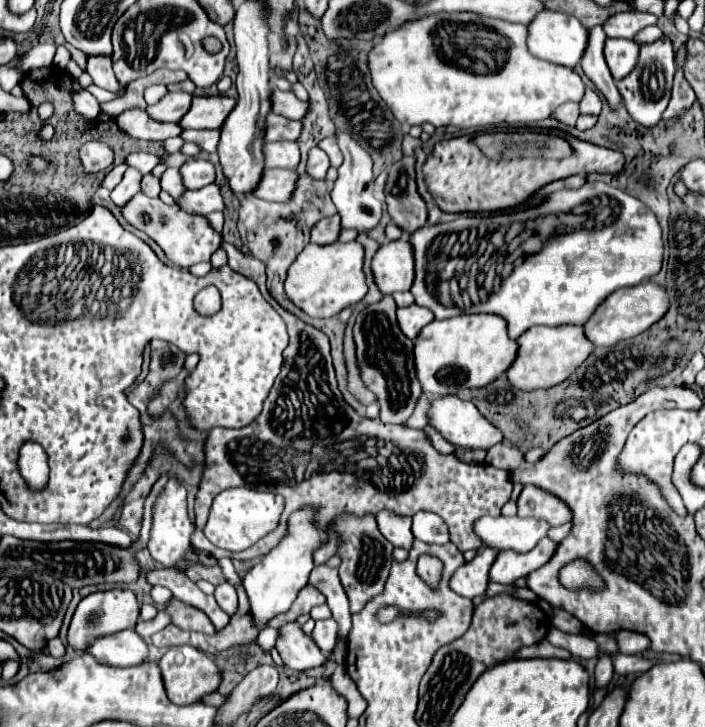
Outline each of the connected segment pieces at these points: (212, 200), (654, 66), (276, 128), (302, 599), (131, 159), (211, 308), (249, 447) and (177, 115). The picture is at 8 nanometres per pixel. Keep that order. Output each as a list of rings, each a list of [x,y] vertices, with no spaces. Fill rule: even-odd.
[[[211,183],[205,185],[197,191],[187,191],[185,193],[185,201],[181,201],[181,209],[185,209],[187,213],[201,213],[207,215],[211,211],[223,211],[223,197],[219,193],[219,185]]]
[[[661,37],[653,43],[647,43],[647,45],[641,45],[641,55],[639,55],[639,65],[637,69],[617,81],[617,89],[623,97],[623,103],[625,103],[625,109],[629,111],[629,115],[645,125],[647,129],[655,127],[659,121],[661,121],[661,115],[669,103],[669,93],[671,93],[671,83],[673,83],[673,73],[675,73],[675,53],[673,53],[673,45],[667,37]]]
[[[275,113],[269,115],[267,125],[269,125],[269,129],[265,133],[267,141],[281,141],[281,139],[297,141],[299,135],[301,135],[301,129],[303,129],[301,121],[291,121],[291,119],[275,115]]]
[[[305,585],[305,587],[301,589],[301,593],[297,595],[295,603],[291,605],[291,609],[285,611],[285,613],[279,613],[277,617],[273,617],[273,619],[267,623],[267,627],[281,627],[285,621],[295,621],[299,615],[309,613],[311,607],[324,603],[325,596],[319,591],[319,589],[315,589],[313,585]]]
[[[143,151],[129,155],[125,161],[128,166],[138,169],[143,175],[149,174],[159,162],[159,157],[151,153],[143,153]]]
[[[205,287],[194,298],[194,307],[203,316],[210,316],[221,308],[221,297],[215,287]]]
[[[221,243],[221,247],[227,253],[229,259],[229,267],[241,275],[245,275],[247,279],[253,279],[263,297],[277,309],[277,313],[283,317],[287,331],[289,331],[289,345],[283,353],[285,361],[281,367],[281,373],[277,375],[265,403],[263,403],[263,411],[259,413],[259,417],[241,427],[241,429],[223,429],[223,427],[215,427],[209,431],[207,437],[207,467],[205,467],[205,475],[203,481],[199,485],[199,493],[195,499],[195,513],[197,513],[197,529],[191,537],[191,543],[197,549],[203,549],[207,553],[211,553],[213,557],[221,559],[221,557],[229,557],[229,559],[259,559],[265,553],[269,553],[269,549],[273,549],[273,545],[277,545],[277,541],[281,541],[281,537],[285,535],[285,521],[289,517],[289,513],[301,509],[303,505],[319,505],[321,507],[321,527],[327,527],[327,523],[331,523],[337,515],[341,513],[353,513],[355,517],[363,517],[363,515],[377,515],[381,509],[389,509],[397,515],[403,517],[413,517],[417,511],[431,511],[437,513],[447,525],[449,525],[449,533],[451,533],[451,543],[455,543],[461,551],[467,549],[483,549],[483,541],[475,535],[473,531],[473,523],[479,517],[499,517],[501,507],[509,501],[511,497],[511,475],[505,473],[503,469],[497,469],[493,465],[481,463],[481,465],[469,465],[459,461],[455,455],[441,455],[439,451],[433,449],[431,441],[427,439],[427,435],[421,429],[411,429],[407,425],[389,425],[383,423],[379,419],[367,419],[361,417],[349,403],[343,401],[341,391],[337,389],[337,379],[335,379],[335,369],[331,365],[331,355],[329,355],[329,339],[323,331],[303,323],[299,317],[295,317],[293,313],[285,311],[265,289],[265,263],[251,257],[251,255],[243,255],[239,249],[235,249],[231,243]],[[229,487],[249,487],[249,489],[259,489],[265,487],[273,493],[279,493],[285,497],[285,509],[281,513],[279,525],[267,533],[261,541],[257,541],[257,545],[253,545],[247,551],[241,553],[229,553],[223,551],[209,543],[207,537],[203,535],[203,527],[205,527],[205,513],[209,513],[209,507],[213,503],[213,497],[217,493],[221,493],[223,489]]]
[[[167,93],[157,105],[149,105],[147,113],[157,121],[175,121],[179,123],[183,115],[191,109],[191,93]]]

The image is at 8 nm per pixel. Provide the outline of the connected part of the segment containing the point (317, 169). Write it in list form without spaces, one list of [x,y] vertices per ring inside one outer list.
[[[313,147],[307,159],[307,173],[315,179],[325,179],[327,169],[329,169],[329,157],[319,147]]]

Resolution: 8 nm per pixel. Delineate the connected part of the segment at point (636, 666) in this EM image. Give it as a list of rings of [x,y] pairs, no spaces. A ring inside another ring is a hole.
[[[617,653],[617,657],[613,657],[613,665],[617,673],[629,675],[629,673],[645,673],[651,667],[655,667],[659,661],[647,659],[647,657],[638,657],[637,655],[623,655]]]

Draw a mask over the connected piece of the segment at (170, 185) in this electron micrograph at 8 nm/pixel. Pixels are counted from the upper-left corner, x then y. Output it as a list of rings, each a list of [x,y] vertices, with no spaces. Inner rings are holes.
[[[169,167],[169,169],[163,173],[163,177],[161,177],[161,187],[163,187],[163,191],[167,191],[175,201],[179,201],[181,195],[185,193],[185,185],[183,185],[183,179],[181,179],[181,171]]]

